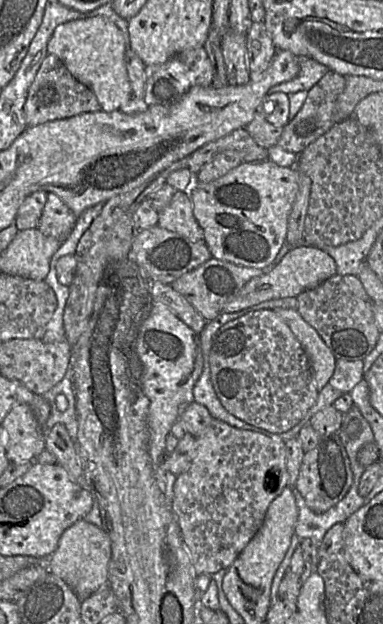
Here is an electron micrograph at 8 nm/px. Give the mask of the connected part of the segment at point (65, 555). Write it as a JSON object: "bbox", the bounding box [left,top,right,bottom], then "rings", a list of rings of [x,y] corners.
{"bbox":[48,519,111,600],"rings":[[[81,519],[61,534],[56,550],[49,557],[48,571],[64,580],[78,598],[83,600],[103,586],[108,586],[111,556],[111,540],[108,533],[102,527]]]}

